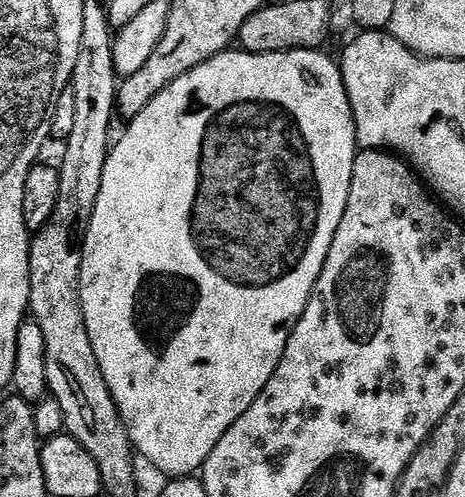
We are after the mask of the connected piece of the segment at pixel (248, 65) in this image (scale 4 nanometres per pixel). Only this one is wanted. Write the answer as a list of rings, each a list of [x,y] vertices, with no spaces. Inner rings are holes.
[[[228,49],[219,52],[209,60],[198,64],[191,71],[177,77],[167,87],[161,89],[143,109],[138,116],[132,118],[126,125],[127,132],[114,140],[113,146],[107,152],[105,161],[105,173],[101,177],[101,193],[97,193],[97,205],[93,209],[93,217],[87,226],[87,234],[83,236],[81,261],[81,277],[79,278],[79,296],[85,313],[85,329],[89,329],[89,341],[93,345],[93,353],[97,353],[97,365],[101,365],[101,373],[105,377],[105,385],[113,397],[113,401],[119,410],[121,421],[127,430],[127,436],[131,438],[131,446],[136,452],[139,451],[159,471],[164,471],[167,477],[191,477],[202,468],[203,462],[213,453],[217,441],[233,424],[257,401],[261,389],[273,377],[277,365],[287,348],[287,338],[291,335],[291,329],[305,313],[305,305],[313,293],[315,283],[321,277],[321,269],[327,260],[329,249],[333,245],[333,237],[341,225],[341,217],[347,208],[349,201],[349,189],[353,177],[353,161],[357,154],[357,140],[355,138],[355,118],[351,112],[351,102],[345,89],[343,72],[340,64],[335,63],[326,55],[323,49],[297,49],[296,51],[274,51],[273,53],[261,53],[255,55],[251,51],[242,49]]]

